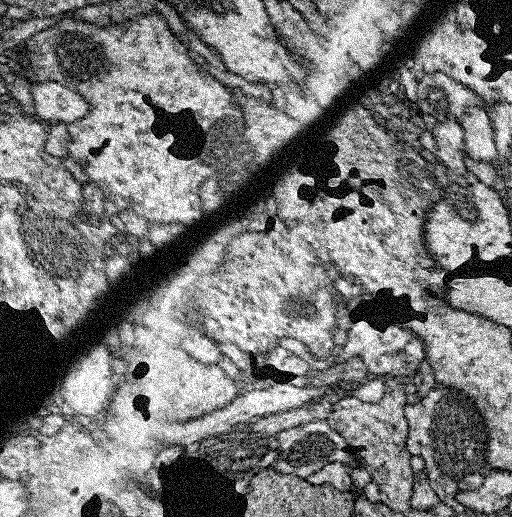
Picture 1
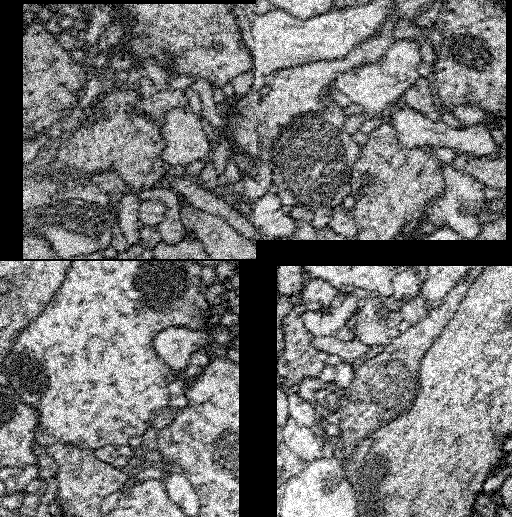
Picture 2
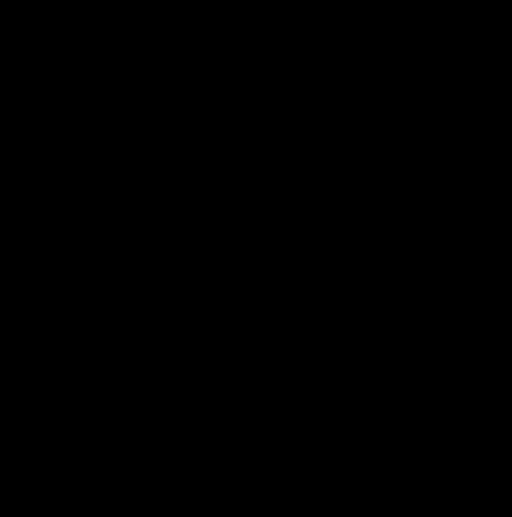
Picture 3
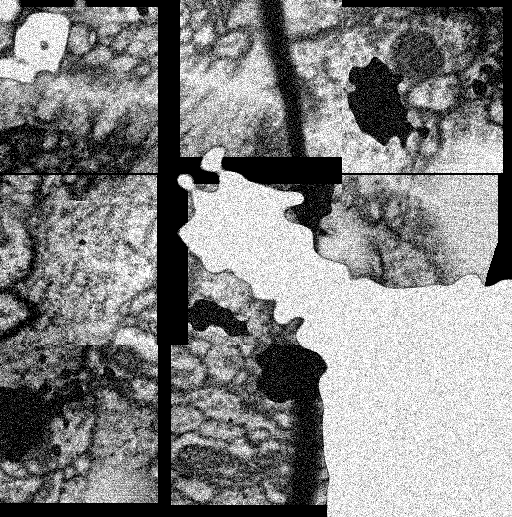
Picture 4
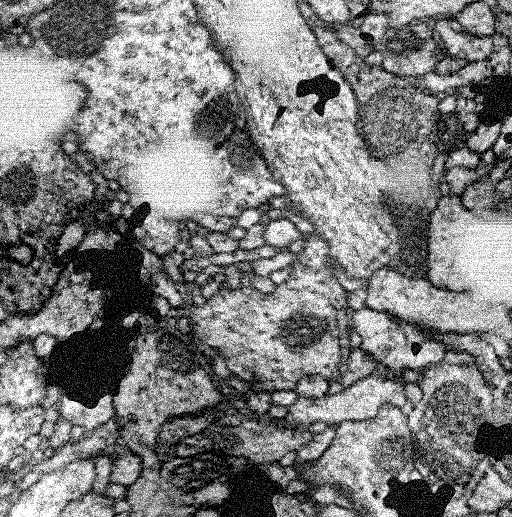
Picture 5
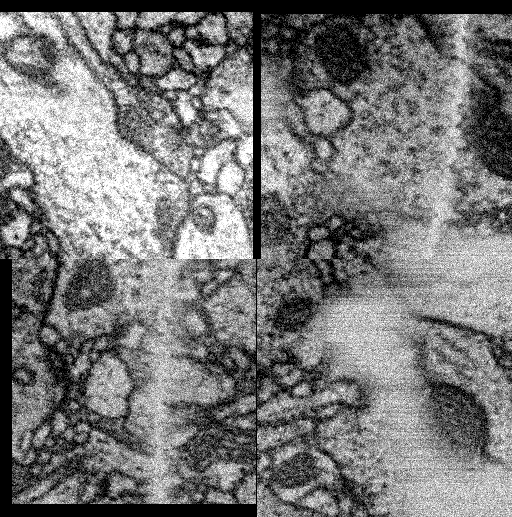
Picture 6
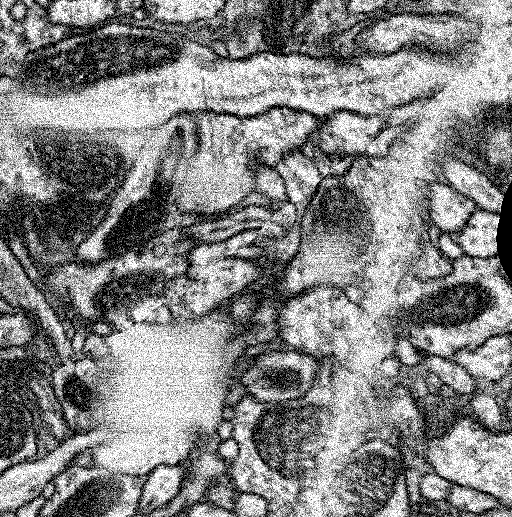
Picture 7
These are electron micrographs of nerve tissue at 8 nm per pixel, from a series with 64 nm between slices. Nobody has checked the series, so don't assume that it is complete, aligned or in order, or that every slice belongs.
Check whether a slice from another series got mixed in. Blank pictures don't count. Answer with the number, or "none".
7

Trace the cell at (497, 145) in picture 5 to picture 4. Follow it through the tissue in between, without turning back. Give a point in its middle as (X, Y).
(26, 181)

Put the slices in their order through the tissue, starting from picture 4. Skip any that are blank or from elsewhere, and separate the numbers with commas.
4, 1, 6, 2, 5

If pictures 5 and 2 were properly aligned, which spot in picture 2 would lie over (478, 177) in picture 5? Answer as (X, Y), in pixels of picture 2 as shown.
(296, 439)

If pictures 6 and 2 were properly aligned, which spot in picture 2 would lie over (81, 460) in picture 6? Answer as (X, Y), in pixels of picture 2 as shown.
(207, 206)

